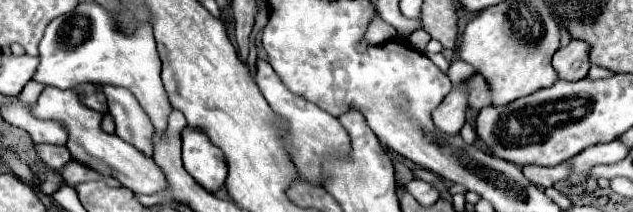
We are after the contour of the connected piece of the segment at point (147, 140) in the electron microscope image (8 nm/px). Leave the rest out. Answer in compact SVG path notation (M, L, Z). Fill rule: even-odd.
M102 85L102 91L106 93L108 109L116 123L116 135L126 143L138 147L138 151L142 151L146 157L152 157L154 127L150 125L148 115L134 99L134 95L128 93L128 89L114 85Z

